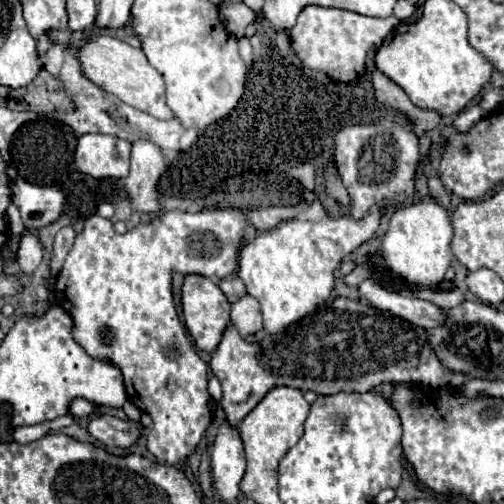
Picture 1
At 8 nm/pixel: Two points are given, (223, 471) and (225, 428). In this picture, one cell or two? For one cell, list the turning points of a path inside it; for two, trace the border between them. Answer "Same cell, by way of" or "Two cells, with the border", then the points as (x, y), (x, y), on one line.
Same cell, by way of (221, 471), (227, 437)

